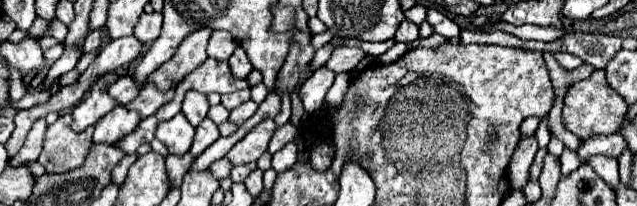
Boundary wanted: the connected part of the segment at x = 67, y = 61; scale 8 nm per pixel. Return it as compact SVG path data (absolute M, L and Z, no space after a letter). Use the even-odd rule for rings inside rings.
M65 47L64 53L50 68L42 86L49 87L57 78L63 74L75 69L82 53L78 53L73 47Z

